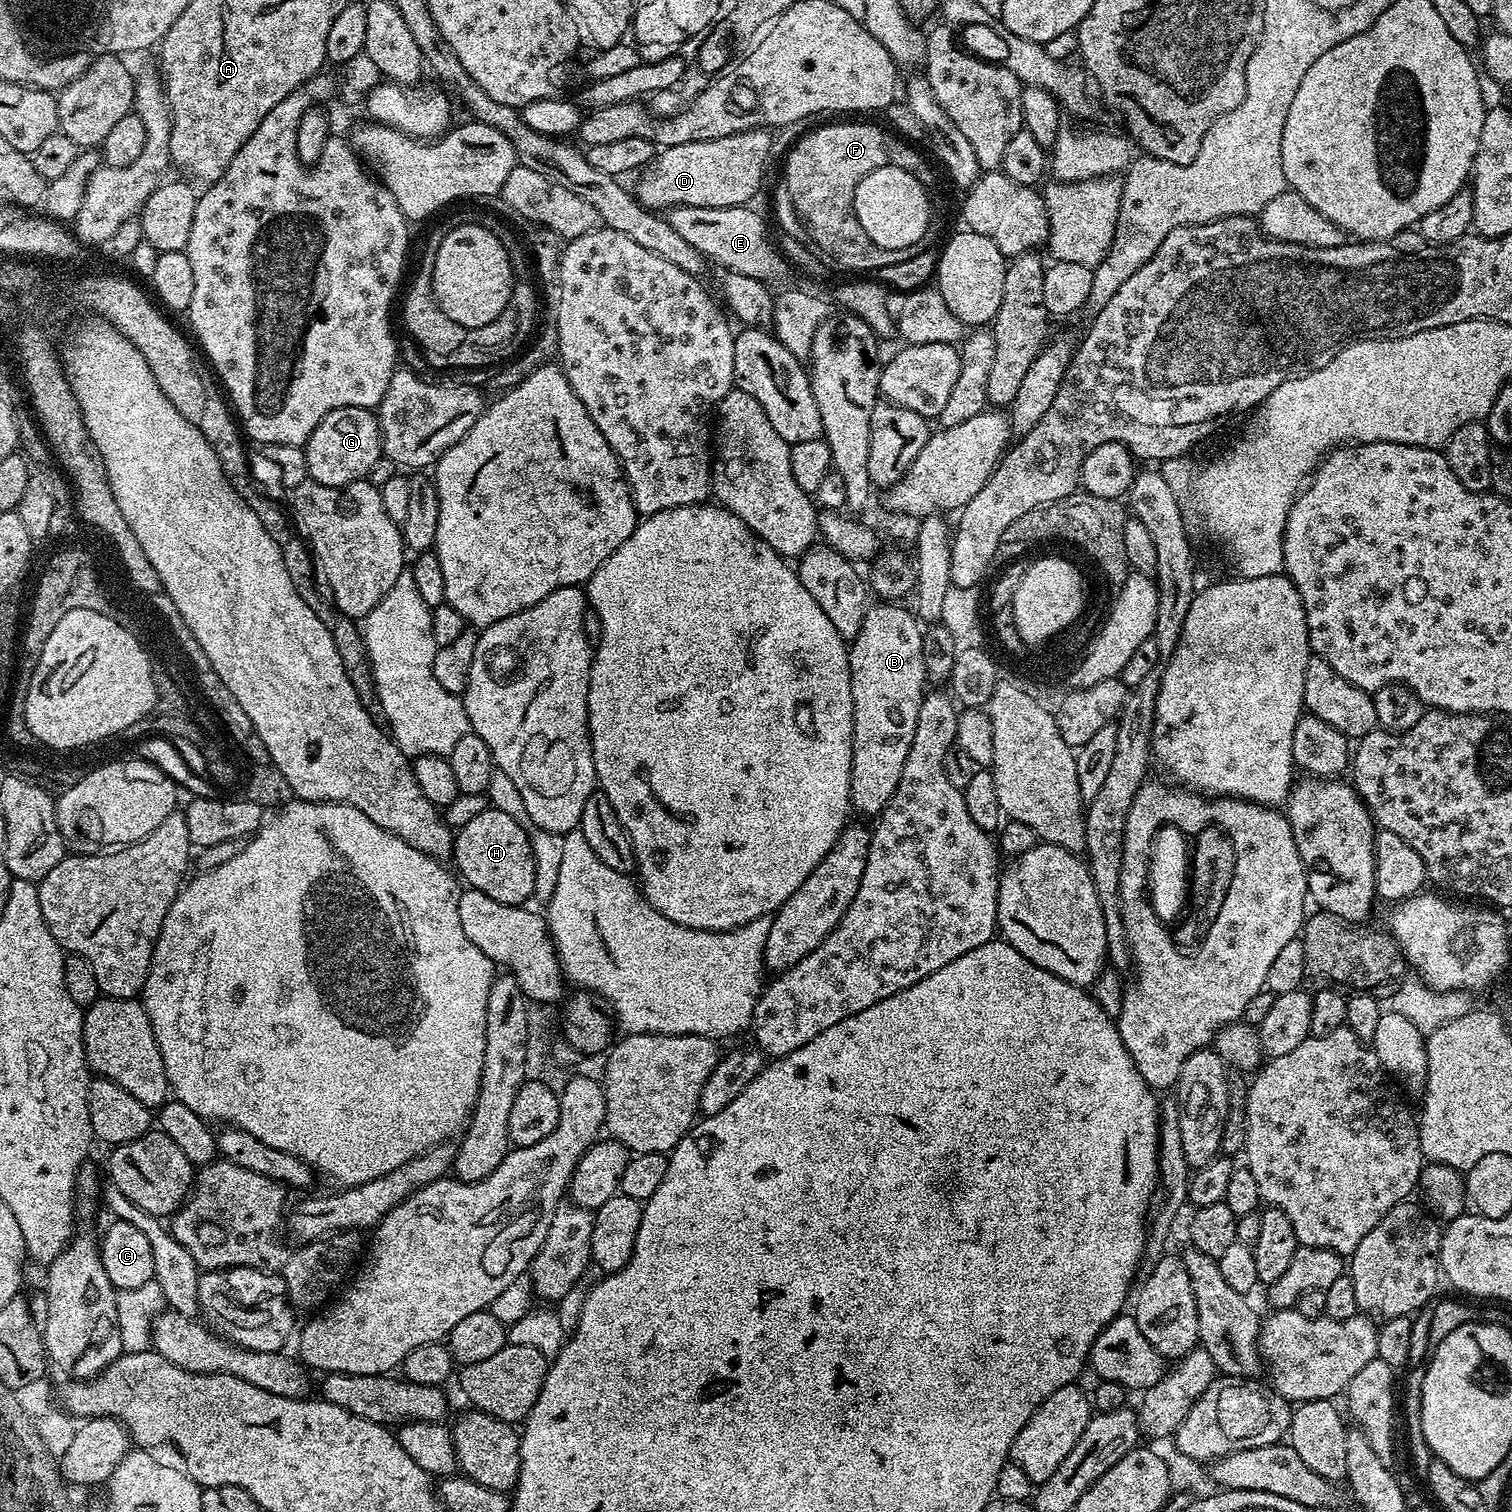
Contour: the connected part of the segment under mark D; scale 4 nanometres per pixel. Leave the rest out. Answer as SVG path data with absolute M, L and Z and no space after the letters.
M752 128L749 132L730 134L726 138L686 142L665 148L639 173L640 181L637 182L636 188L634 187L634 195L643 208L653 210L671 210L684 206L738 208L747 205L752 202L748 200L755 198L756 191L764 180L764 171L768 168L768 155L772 152L770 133L771 131L763 128Z

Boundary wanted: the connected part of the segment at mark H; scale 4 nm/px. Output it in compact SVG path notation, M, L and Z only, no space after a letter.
M491 806L466 822L455 833L451 854L457 870L464 875L463 883L482 890L482 894L490 894L494 902L523 905L531 901L535 890L535 862L528 833L514 818Z

